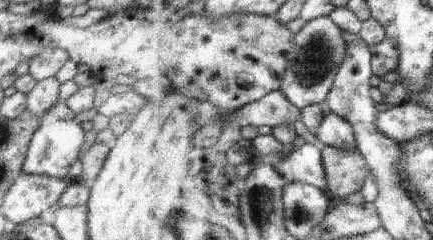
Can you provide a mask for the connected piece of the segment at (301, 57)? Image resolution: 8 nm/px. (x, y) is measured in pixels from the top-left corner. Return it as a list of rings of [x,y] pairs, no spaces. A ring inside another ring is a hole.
[[[330,16],[310,21],[294,37],[294,49],[290,54],[290,65],[285,73],[282,91],[301,110],[311,104],[325,102],[333,90],[335,78],[341,70],[348,46],[343,38],[343,29]]]

